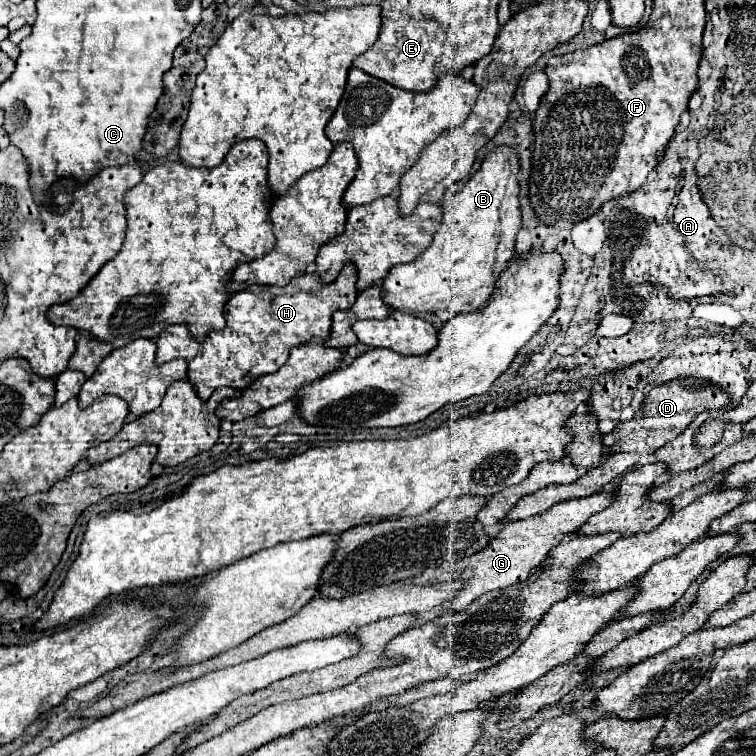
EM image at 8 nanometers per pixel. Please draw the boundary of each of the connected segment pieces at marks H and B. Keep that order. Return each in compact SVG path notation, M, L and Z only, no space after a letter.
M352 262L344 266L344 276L330 284L322 284L318 278L316 272L304 272L284 288L254 284L244 292L234 292L226 304L226 328L210 330L202 342L192 336L188 324L172 324L156 340L156 362L186 358L188 380L196 386L200 400L208 400L220 386L250 388L260 376L280 370L294 346L302 346L314 336L328 338L332 312L348 310L356 302L358 272Z
M496 146L486 154L478 172L444 206L444 220L432 244L422 254L418 254L414 262L394 266L384 278L382 296L386 304L390 304L390 308L394 310L406 308L412 312L446 310L454 316L454 312L478 310L492 296L500 272L506 268L508 260L514 256L514 240L522 224L522 210L518 200L518 194L520 194L518 170L520 170L520 160L512 146Z

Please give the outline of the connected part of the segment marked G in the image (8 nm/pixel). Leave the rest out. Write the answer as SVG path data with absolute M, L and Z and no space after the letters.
M610 492L610 494L594 494L590 498L560 502L560 504L554 504L550 510L536 514L532 518L510 522L498 532L496 538L492 538L488 542L488 546L482 552L476 552L474 556L460 560L460 564L456 562L456 564L442 564L436 568L428 568L420 576L410 580L410 584L414 584L414 586L442 586L448 580L460 580L464 586L462 586L460 594L452 602L446 604L446 608L452 612L466 610L468 604L472 604L476 598L480 598L482 594L486 594L490 590L502 590L502 588L508 588L512 584L524 582L528 578L528 574L532 574L538 566L542 566L544 558L548 556L548 552L554 546L558 546L564 538L572 536L592 514L596 514L604 506L608 506L612 502L612 496L614 494Z

